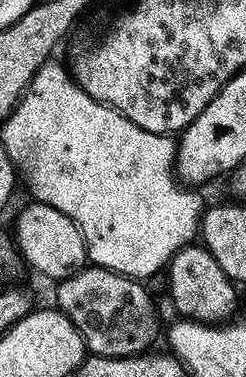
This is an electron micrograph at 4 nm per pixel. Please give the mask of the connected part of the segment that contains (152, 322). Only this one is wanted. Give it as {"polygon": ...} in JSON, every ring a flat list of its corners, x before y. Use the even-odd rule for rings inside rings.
{"polygon":[[86,265,57,284,56,302,82,335,85,350,95,357,122,358,149,350,158,333,154,303,143,282,99,265]]}

